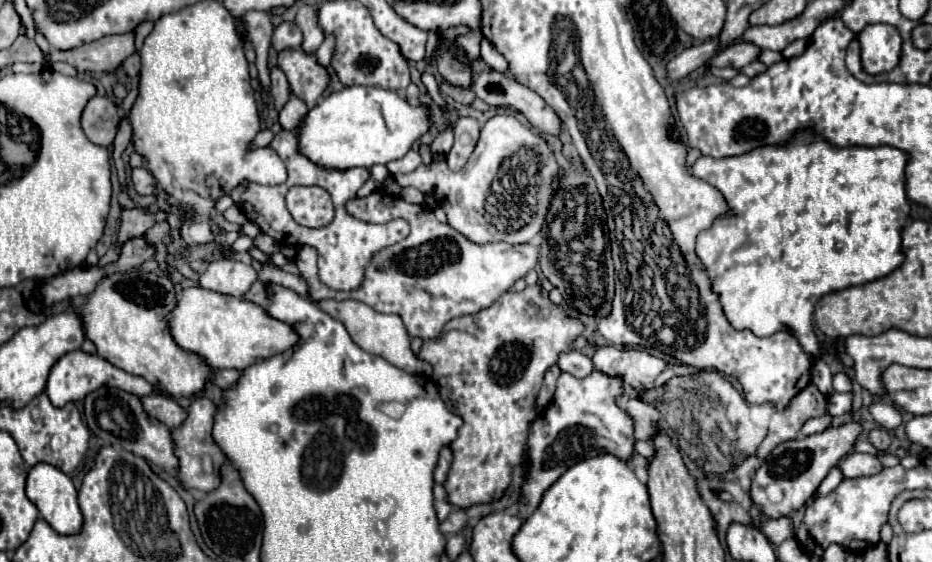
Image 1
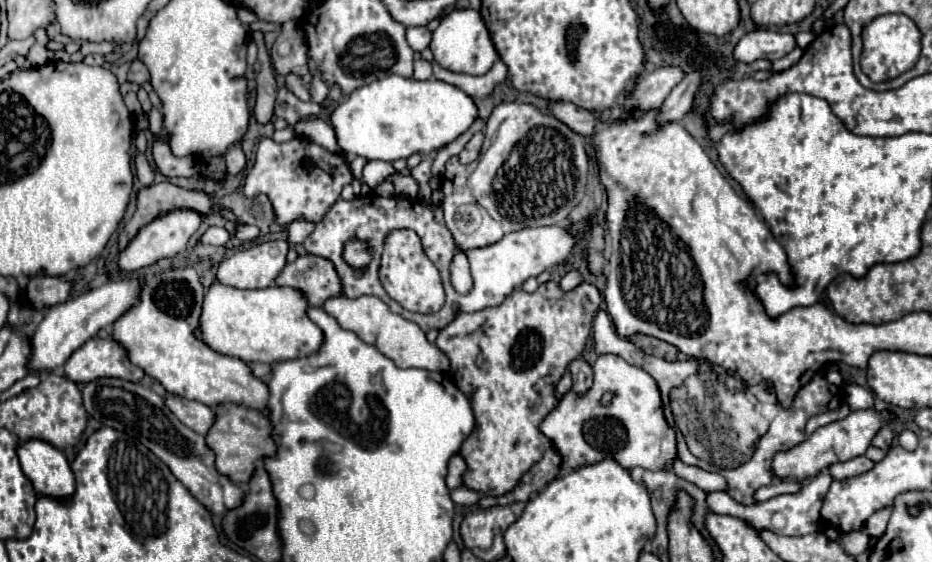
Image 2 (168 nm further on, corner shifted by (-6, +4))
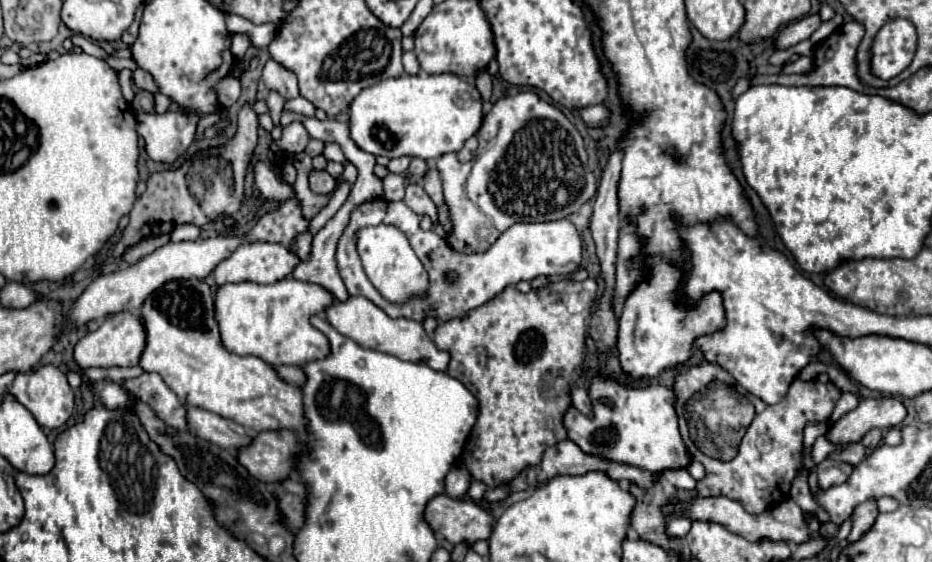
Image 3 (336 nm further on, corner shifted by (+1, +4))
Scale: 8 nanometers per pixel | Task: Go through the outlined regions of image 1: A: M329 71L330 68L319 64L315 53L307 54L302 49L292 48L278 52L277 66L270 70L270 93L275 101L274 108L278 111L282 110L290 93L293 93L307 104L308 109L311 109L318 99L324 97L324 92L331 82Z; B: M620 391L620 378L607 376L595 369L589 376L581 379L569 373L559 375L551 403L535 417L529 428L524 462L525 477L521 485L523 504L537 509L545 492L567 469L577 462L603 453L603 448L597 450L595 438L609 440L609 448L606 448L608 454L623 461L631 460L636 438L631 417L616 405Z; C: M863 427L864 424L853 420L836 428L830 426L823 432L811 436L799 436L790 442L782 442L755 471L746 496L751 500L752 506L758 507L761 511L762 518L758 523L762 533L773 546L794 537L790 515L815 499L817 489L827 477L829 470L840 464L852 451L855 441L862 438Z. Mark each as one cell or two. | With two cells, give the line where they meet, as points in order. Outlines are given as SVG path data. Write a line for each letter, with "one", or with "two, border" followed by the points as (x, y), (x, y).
A: two, border (277, 64), (288, 81), (290, 92)
B: one
C: two, border (762, 517), (769, 517), (771, 519), (783, 516), (789, 517)

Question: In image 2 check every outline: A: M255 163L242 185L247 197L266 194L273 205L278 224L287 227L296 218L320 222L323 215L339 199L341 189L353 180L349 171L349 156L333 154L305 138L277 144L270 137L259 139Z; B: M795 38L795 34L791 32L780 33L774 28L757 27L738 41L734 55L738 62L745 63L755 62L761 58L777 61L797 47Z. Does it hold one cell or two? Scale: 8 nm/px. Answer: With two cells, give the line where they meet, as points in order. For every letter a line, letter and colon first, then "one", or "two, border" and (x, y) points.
A: one
B: one

